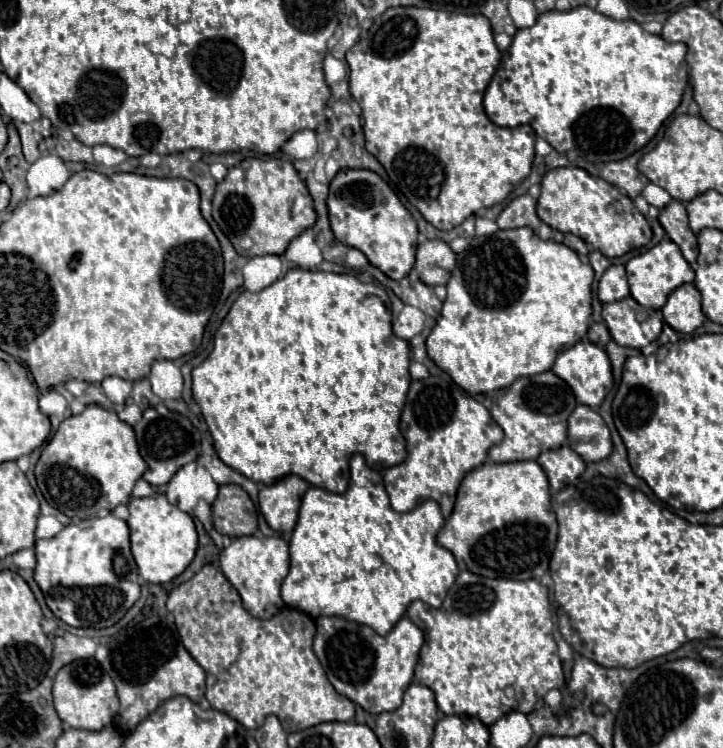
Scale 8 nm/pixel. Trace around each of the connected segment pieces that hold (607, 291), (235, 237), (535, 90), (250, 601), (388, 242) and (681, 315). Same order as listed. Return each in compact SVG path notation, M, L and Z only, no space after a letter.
M612 265L600 279L598 297L602 303L614 303L630 297L624 265Z
M268 157L268 159L244 159L238 167L232 167L226 175L224 181L218 183L216 195L214 195L214 221L220 225L220 229L226 233L226 237L232 241L232 245L238 249L245 257L256 257L262 255L282 255L288 247L288 243L298 237L302 231L314 225L316 221L316 211L314 211L314 201L308 193L306 183L298 177L294 165L290 159L278 159L278 157Z
M576 7L566 13L546 11L534 27L518 29L512 45L504 51L500 67L492 77L484 109L490 121L500 127L530 125L558 153L574 151L588 161L620 161L640 151L658 133L662 123L680 105L688 85L686 45L668 43L652 35L636 21L616 21L590 7Z
M254 535L238 537L232 541L230 547L226 547L220 553L220 569L240 593L244 609L258 619L270 619L280 609L284 609L280 585L288 575L288 565L290 565L288 543L280 537L254 537Z
M342 169L330 183L328 213L332 231L340 243L360 249L368 261L390 279L402 279L410 273L416 261L416 221L386 181L374 171Z
M692 283L674 289L662 307L662 317L674 331L680 333L692 333L702 327L706 317L700 307L700 291Z

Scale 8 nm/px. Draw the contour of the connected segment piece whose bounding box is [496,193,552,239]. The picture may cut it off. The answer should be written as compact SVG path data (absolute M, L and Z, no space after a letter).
M526 195L516 197L506 205L506 209L498 217L498 227L500 229L518 229L518 227L530 227L538 237L550 239L552 227L546 225L538 215L536 215L536 199Z

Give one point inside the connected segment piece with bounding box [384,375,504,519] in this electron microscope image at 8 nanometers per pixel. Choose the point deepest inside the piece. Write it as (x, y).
(448, 433)

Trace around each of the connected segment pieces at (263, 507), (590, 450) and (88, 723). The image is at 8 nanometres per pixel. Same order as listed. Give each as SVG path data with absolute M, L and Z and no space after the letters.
M288 475L274 485L262 487L258 495L260 511L274 531L288 533L298 521L298 509L302 495L310 489L298 475Z
M576 405L568 419L568 443L586 461L602 461L612 453L612 439L604 419L588 405Z
M80 659L62 667L54 679L52 695L58 717L72 729L100 731L114 721L120 707L114 681L96 659Z

